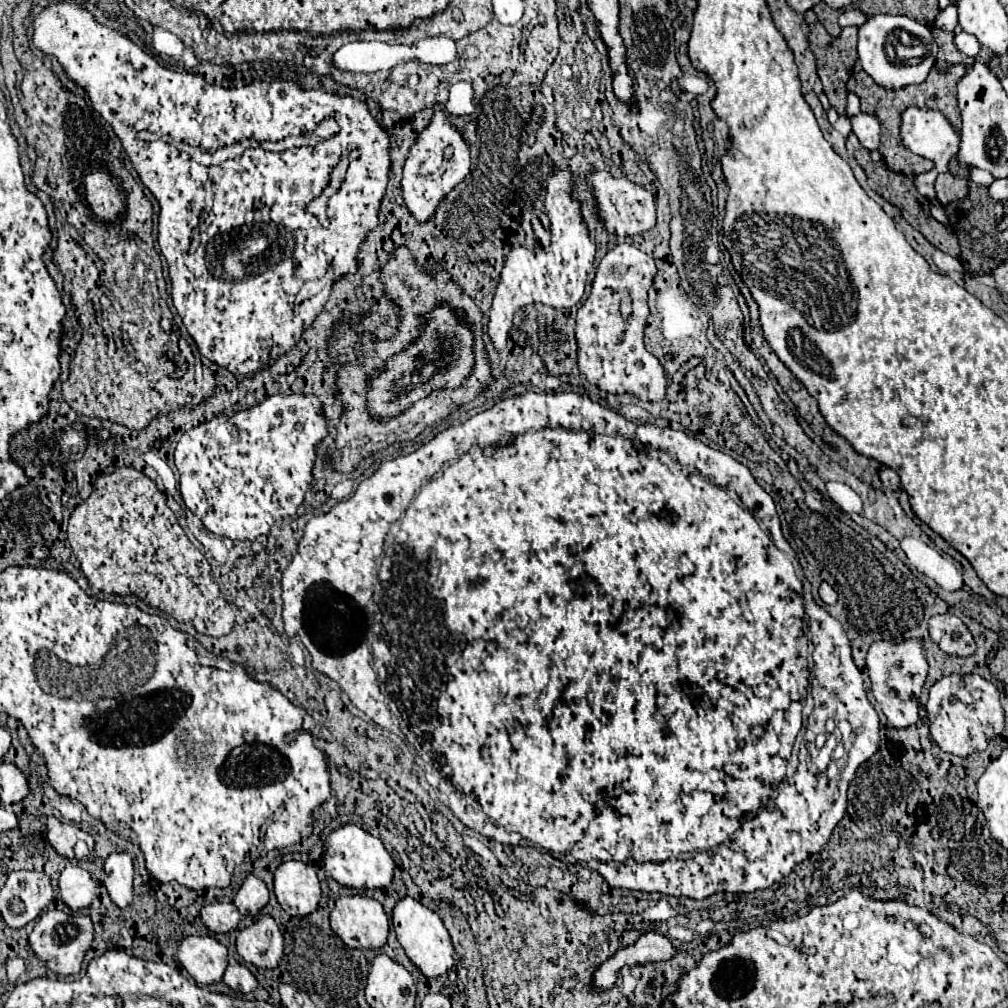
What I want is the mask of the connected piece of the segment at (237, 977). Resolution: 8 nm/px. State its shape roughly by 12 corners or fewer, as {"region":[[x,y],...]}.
{"region":[[228,964],[224,984],[242,994],[258,986],[244,964]]}

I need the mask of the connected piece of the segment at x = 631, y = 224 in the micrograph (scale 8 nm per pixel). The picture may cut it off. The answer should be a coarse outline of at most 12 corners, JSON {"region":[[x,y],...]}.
{"region":[[586,178],[610,236],[656,224],[654,196],[626,178]]}

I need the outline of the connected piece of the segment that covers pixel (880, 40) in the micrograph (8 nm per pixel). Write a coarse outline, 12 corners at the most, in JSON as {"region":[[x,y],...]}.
{"region":[[874,16],[858,62],[884,88],[926,80],[938,46],[908,16]]}

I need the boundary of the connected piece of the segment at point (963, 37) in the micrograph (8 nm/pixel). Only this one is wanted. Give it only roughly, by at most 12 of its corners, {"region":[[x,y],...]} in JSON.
{"region":[[966,32],[954,36],[954,44],[962,54],[972,56],[980,52],[980,44]]}

